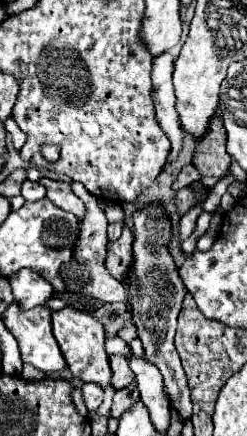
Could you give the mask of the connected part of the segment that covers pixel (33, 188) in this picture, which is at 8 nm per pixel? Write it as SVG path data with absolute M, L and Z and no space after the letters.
M24 181L22 183L22 197L26 201L38 201L42 197L46 197L46 189L40 183L32 183L32 181Z

